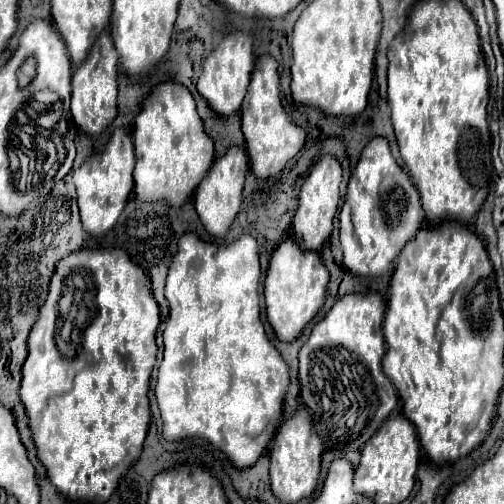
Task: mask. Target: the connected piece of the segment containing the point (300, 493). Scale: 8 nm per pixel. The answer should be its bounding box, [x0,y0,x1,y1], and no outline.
[271,407,321,503]

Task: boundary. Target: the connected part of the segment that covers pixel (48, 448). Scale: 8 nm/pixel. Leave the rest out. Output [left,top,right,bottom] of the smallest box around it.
[19,247,159,503]

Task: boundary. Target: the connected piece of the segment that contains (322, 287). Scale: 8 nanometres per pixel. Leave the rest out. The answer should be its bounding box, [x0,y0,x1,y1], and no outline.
[263,237,329,341]

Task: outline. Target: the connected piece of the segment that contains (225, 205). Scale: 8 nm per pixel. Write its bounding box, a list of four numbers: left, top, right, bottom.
[195,147,249,237]

